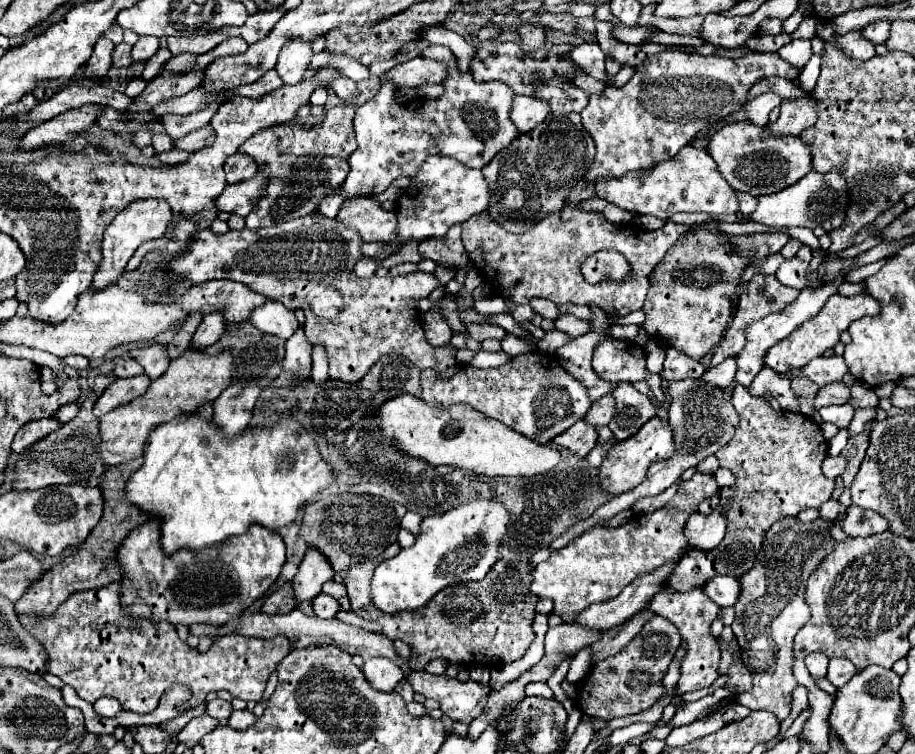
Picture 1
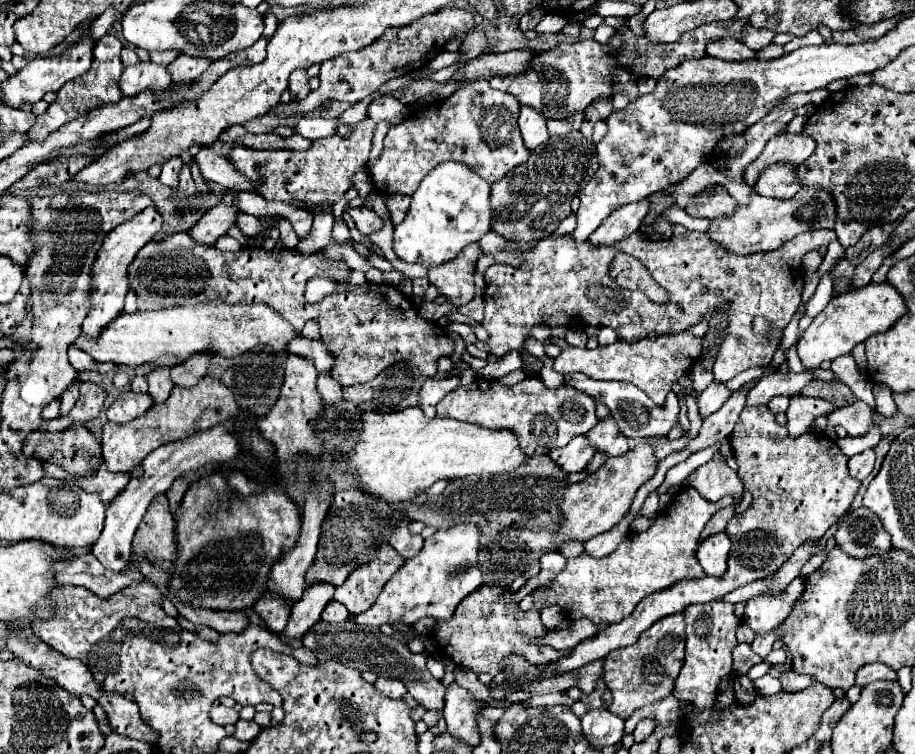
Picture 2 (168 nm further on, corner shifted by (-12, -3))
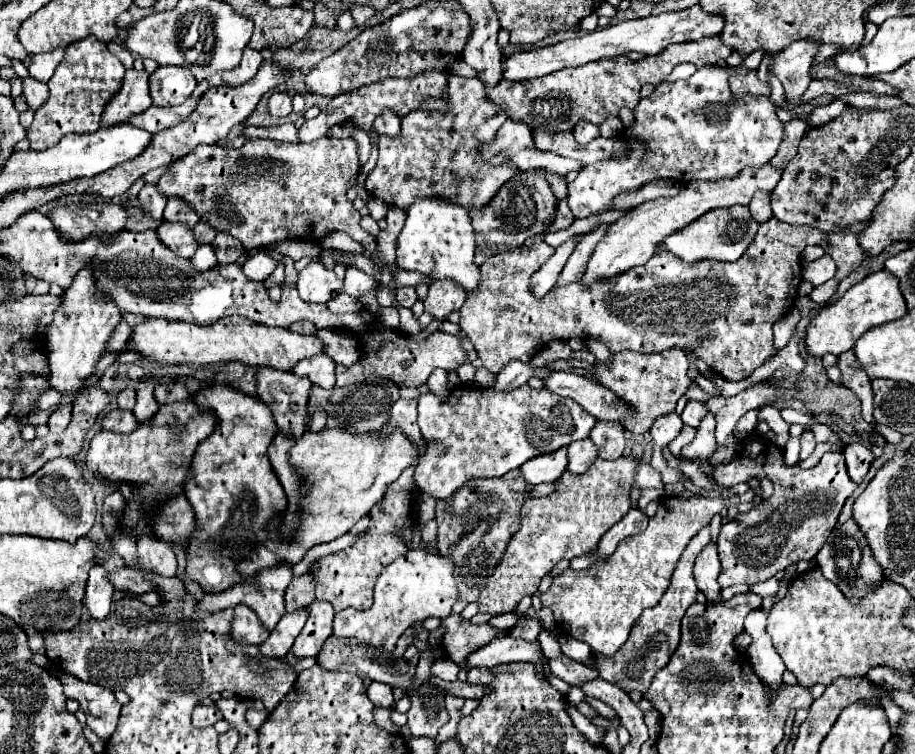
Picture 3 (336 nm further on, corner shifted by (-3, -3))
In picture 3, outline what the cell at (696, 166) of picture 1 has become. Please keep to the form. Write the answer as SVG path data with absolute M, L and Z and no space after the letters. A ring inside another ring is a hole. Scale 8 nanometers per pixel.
M606 224L600 226L598 230L586 234L586 236L576 244L576 248L574 248L572 256L568 258L568 262L566 262L564 270L562 270L562 274L558 276L556 286L566 286L566 284L570 284L570 282L576 282L576 280L582 278L582 272L586 270L586 262L588 262L592 250L594 250L596 242L600 242L602 236L606 234L606 228L608 228Z

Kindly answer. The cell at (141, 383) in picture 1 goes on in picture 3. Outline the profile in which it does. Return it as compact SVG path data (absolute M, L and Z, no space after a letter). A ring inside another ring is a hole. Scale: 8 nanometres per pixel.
M112 410L110 414L104 416L102 420L102 428L110 430L110 432L118 432L118 434L130 434L138 428L138 420L134 418L134 414L130 410Z

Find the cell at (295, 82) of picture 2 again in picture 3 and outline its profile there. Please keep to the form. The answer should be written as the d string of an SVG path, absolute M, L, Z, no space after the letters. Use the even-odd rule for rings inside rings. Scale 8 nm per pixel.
M282 92L282 94L272 94L270 100L268 100L268 112L270 116L274 118L280 118L280 116L288 116L292 112L292 98Z

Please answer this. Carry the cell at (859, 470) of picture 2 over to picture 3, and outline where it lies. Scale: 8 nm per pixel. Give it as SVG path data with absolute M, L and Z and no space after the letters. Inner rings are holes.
M848 444L844 448L844 456L846 456L846 468L848 468L848 476L860 484L864 480L864 476L870 470L870 464L874 462L874 454L870 448L866 448L864 444Z

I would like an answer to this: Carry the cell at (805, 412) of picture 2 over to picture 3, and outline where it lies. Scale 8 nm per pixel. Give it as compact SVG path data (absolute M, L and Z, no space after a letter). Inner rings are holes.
M764 406L764 408L760 408L760 412L758 412L758 422L766 422L766 424L770 426L770 430L776 432L776 436L778 436L776 444L778 444L778 446L784 446L784 444L788 442L788 424L782 420L778 408L774 408L774 406Z

